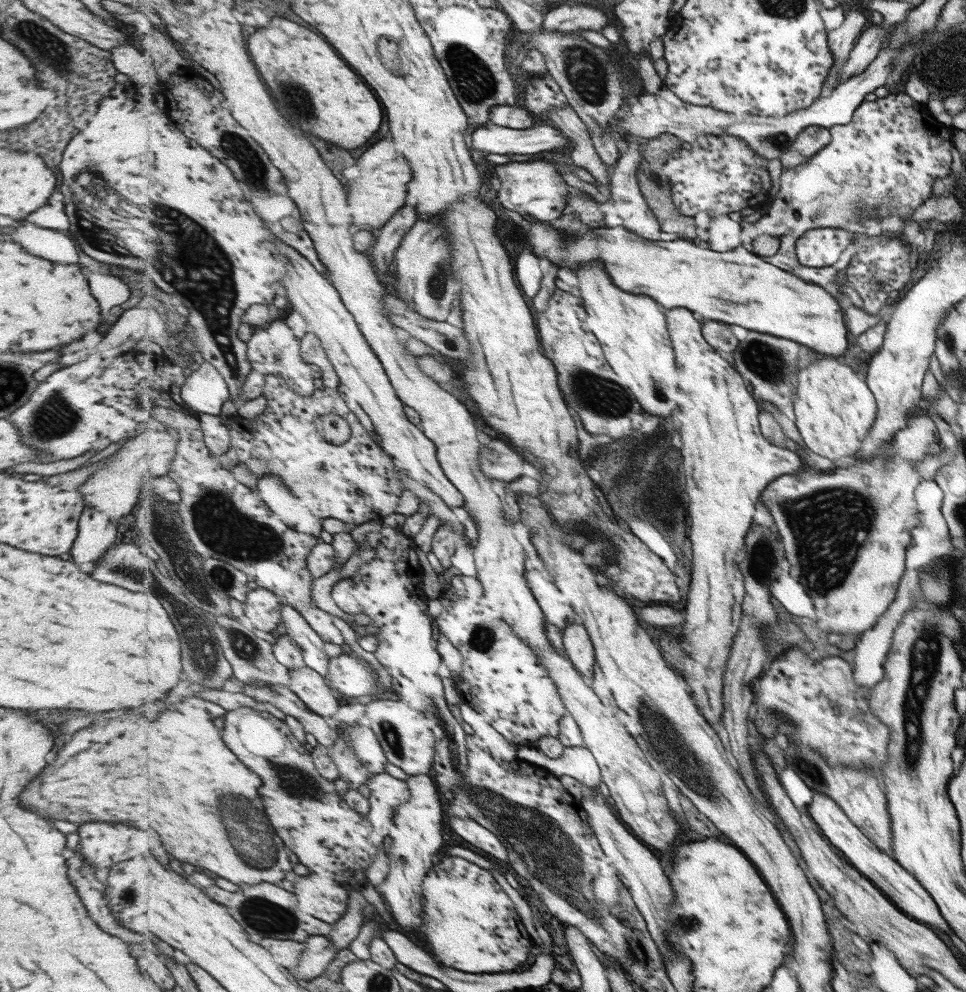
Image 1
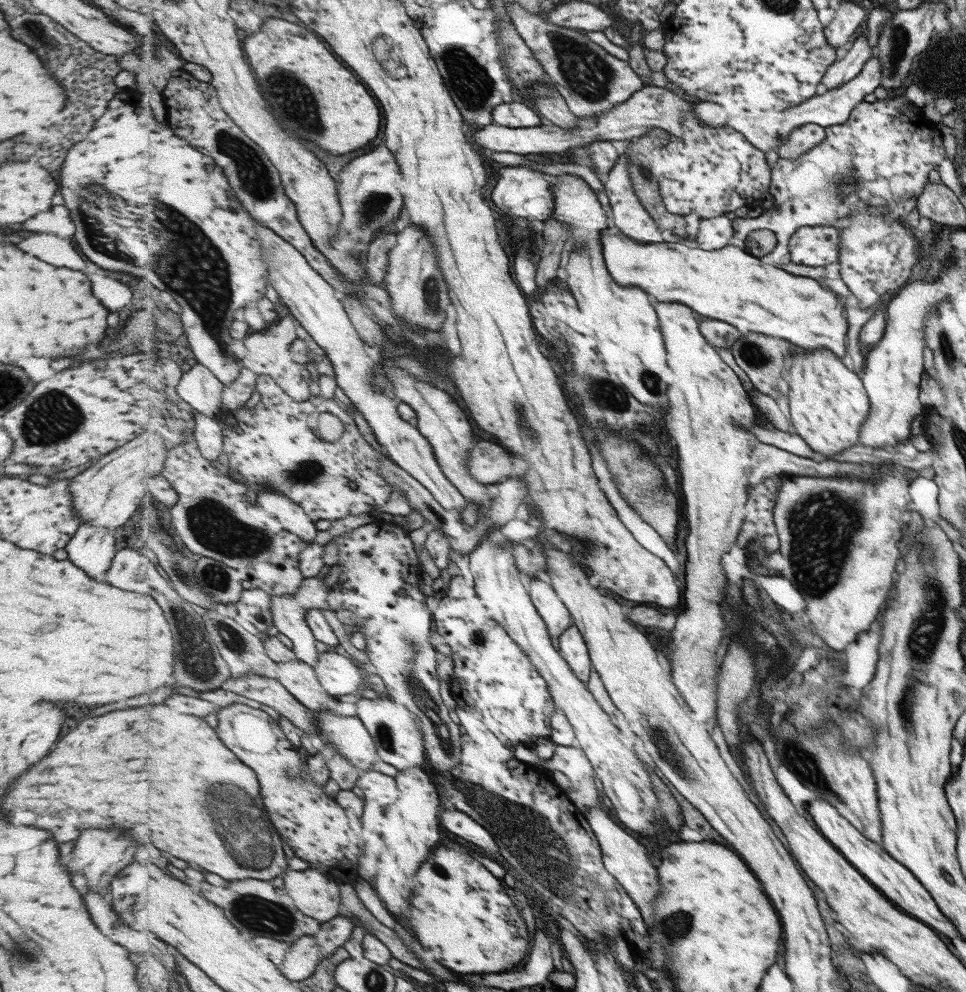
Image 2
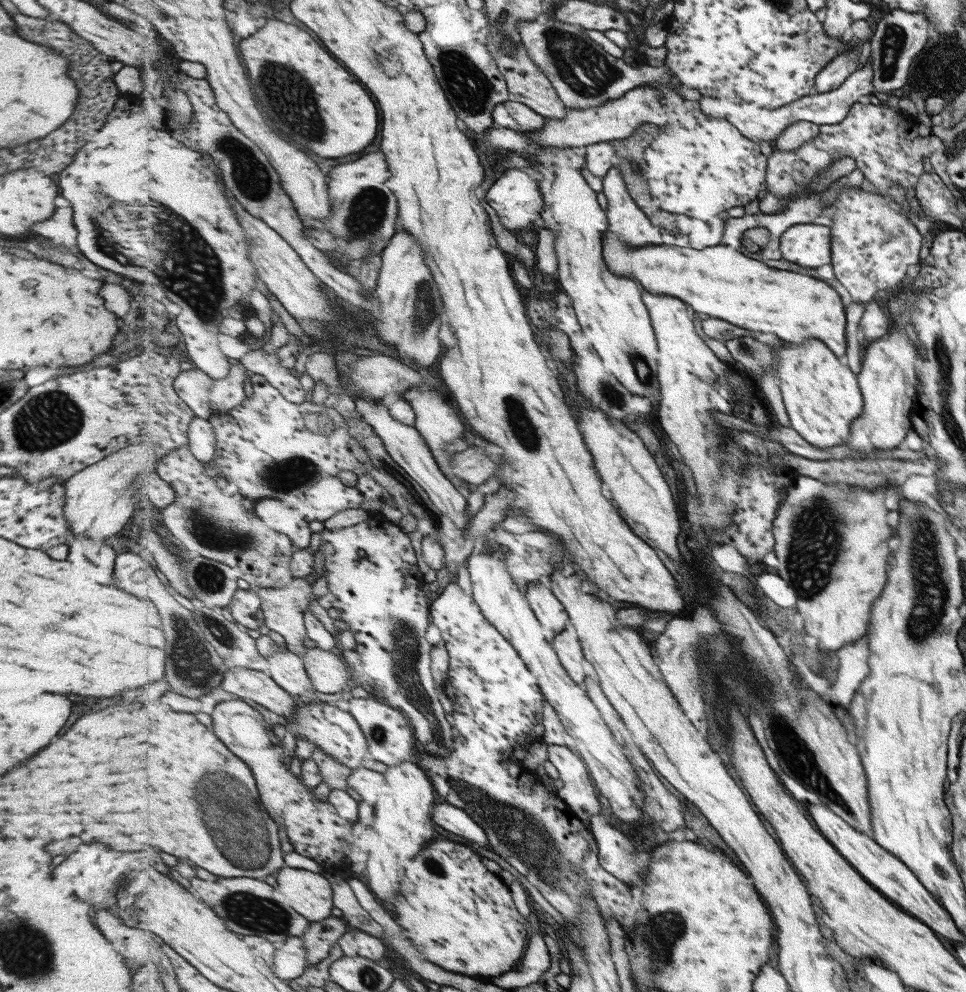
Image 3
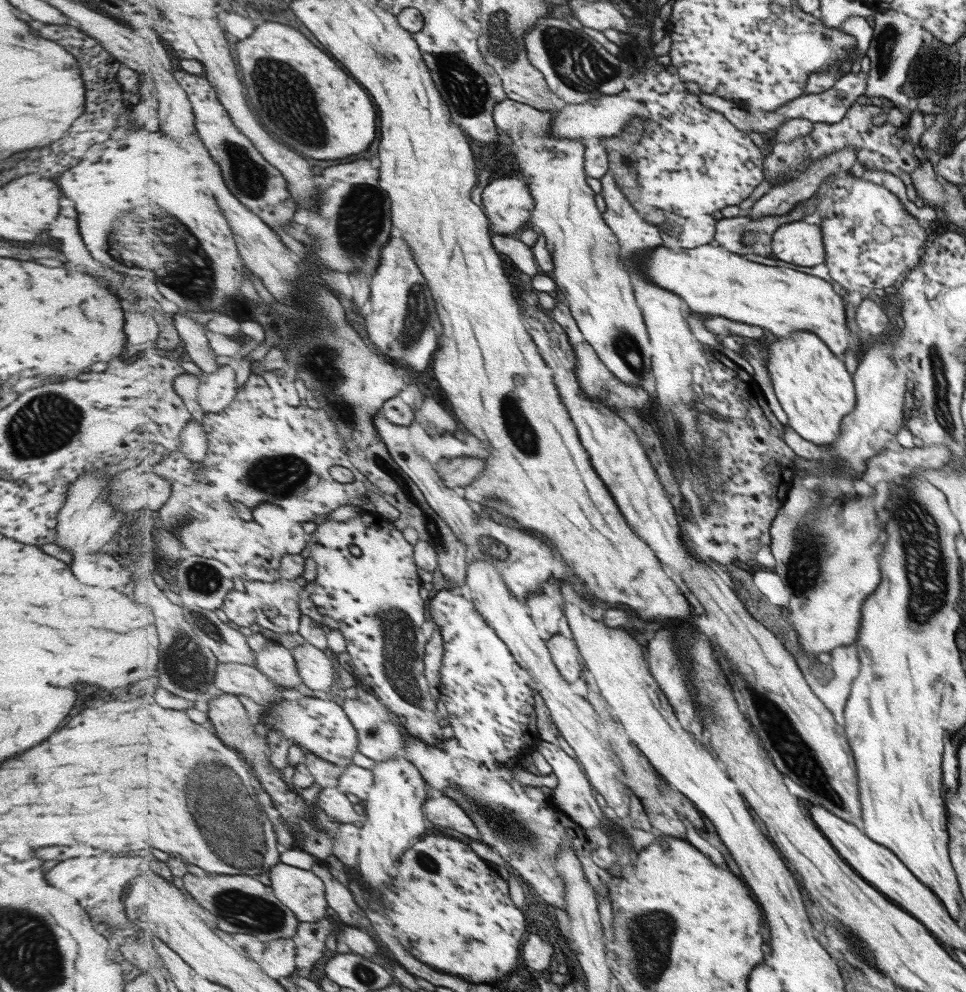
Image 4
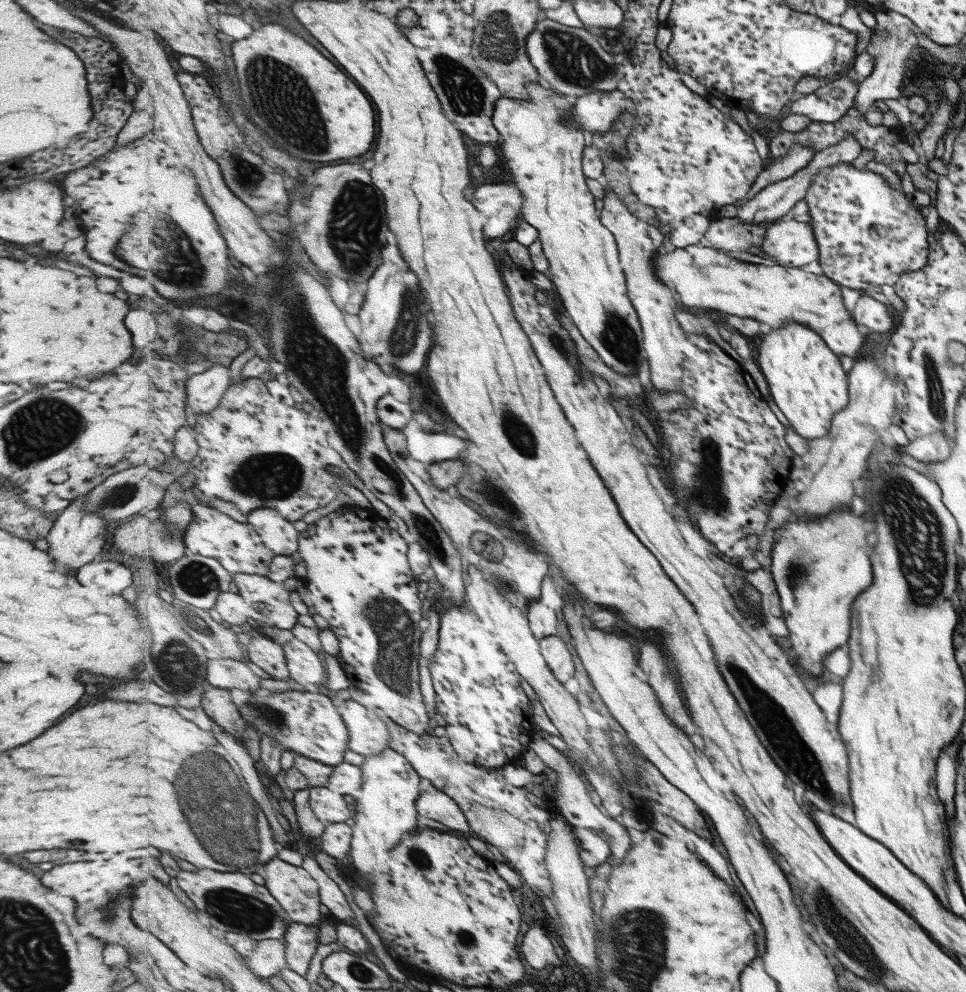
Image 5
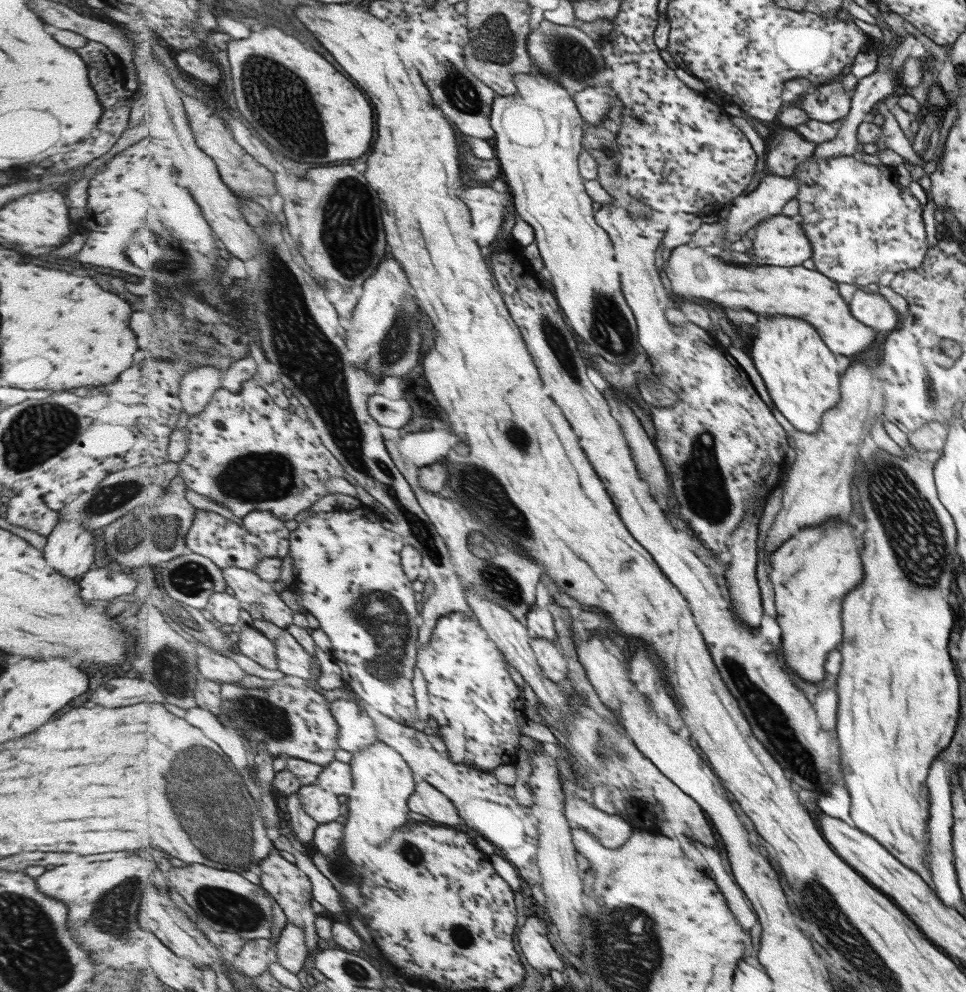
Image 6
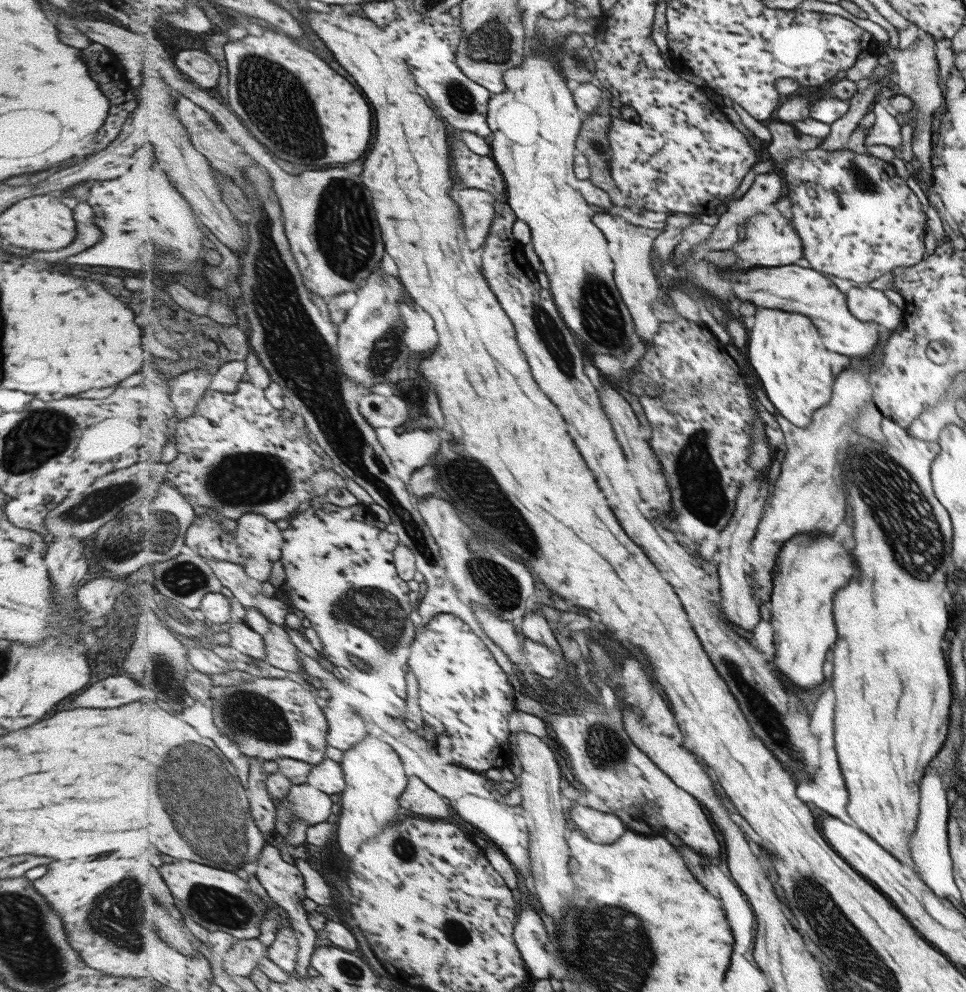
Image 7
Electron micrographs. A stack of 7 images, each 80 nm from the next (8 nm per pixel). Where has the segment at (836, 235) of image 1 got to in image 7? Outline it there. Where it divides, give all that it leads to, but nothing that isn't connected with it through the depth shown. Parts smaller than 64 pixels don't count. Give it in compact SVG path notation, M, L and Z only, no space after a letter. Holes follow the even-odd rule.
M759 214L750 218L745 226L745 240L739 242L734 252L740 258L739 266L731 269L735 272L743 272L745 269L755 267L777 267L781 265L795 264L804 257L803 239L798 235L792 220L783 216L773 217L767 214Z

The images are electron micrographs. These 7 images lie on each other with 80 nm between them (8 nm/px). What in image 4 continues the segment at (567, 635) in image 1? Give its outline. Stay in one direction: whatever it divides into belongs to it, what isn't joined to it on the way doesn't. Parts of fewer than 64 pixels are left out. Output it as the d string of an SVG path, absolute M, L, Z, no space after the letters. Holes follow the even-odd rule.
M557 634L547 642L547 648L550 649L551 658L559 667L562 675L572 684L580 685L581 662L579 658L582 654L579 652L577 641L574 638L567 638Z

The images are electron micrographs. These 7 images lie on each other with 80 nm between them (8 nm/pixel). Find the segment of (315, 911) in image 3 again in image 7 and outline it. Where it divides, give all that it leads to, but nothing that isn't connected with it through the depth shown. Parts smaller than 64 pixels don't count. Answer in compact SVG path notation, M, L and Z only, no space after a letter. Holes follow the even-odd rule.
M283 858L281 862L265 862L257 864L259 872L257 872L256 878L260 884L265 888L267 894L279 907L285 909L288 912L290 918L290 926L295 929L297 938L299 939L299 956L297 963L298 974L302 976L308 976L307 970L311 968L311 956L318 949L317 940L319 940L318 931L316 931L309 922L310 912L305 910L303 906L303 900L308 898L306 891L306 880L301 872L301 869L295 864L288 863Z

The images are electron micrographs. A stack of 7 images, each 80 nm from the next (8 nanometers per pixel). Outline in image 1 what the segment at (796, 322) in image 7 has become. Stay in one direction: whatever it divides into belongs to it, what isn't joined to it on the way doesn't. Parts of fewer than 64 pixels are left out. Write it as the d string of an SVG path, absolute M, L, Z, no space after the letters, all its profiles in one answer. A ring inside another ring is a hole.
M826 355L817 359L799 371L798 392L793 402L795 424L810 452L837 465L847 464L860 450L861 440L868 436L875 421L875 399L849 366Z

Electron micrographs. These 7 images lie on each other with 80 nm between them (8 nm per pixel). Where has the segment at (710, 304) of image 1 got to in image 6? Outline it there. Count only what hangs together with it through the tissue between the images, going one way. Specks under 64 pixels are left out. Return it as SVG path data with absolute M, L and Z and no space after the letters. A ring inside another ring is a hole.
M681 245L670 252L670 257L662 269L666 273L671 286L676 290L678 298L691 300L702 299L713 301L733 310L753 310L759 316L794 316L815 324L819 332L823 332L826 347L837 356L853 360L853 354L863 352L873 340L873 330L864 325L853 314L849 314L845 302L837 294L837 283L825 278L816 270L807 270L801 266L777 266L747 264L738 265L724 262L719 255L707 254L703 247L693 248Z

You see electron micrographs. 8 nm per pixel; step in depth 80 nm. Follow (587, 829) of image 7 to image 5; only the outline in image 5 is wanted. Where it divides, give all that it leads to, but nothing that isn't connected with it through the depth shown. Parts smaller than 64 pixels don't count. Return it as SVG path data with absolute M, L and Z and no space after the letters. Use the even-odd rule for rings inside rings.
M534 735L531 738L530 748L535 755L542 761L542 763L549 769L555 772L555 788L553 788L554 798L556 798L559 811L566 818L569 824L573 827L586 828L596 830L602 836L609 836L607 850L611 852L611 855L606 859L601 866L596 866L597 872L593 878L589 878L589 886L591 886L591 903L593 904L593 910L595 910L595 916L603 914L603 908L605 908L605 896L603 896L603 888L606 887L607 879L612 875L614 865L621 864L623 858L627 856L627 852L631 850L631 838L629 838L629 832L627 827L619 822L616 822L613 817L607 817L591 800L589 796L589 790L585 780L581 778L581 774L577 772L575 768L575 762L569 758L569 754L561 752L553 744L549 744L547 740L543 739L539 735Z

